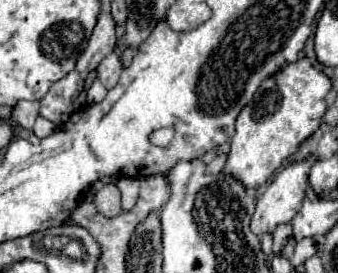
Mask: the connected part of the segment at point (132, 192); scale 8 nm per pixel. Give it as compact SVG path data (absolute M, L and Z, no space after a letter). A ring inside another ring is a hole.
M122 177L122 179L116 181L116 187L122 193L122 207L124 207L124 211L130 211L136 205L136 201L138 201L140 181L134 179L134 177Z

